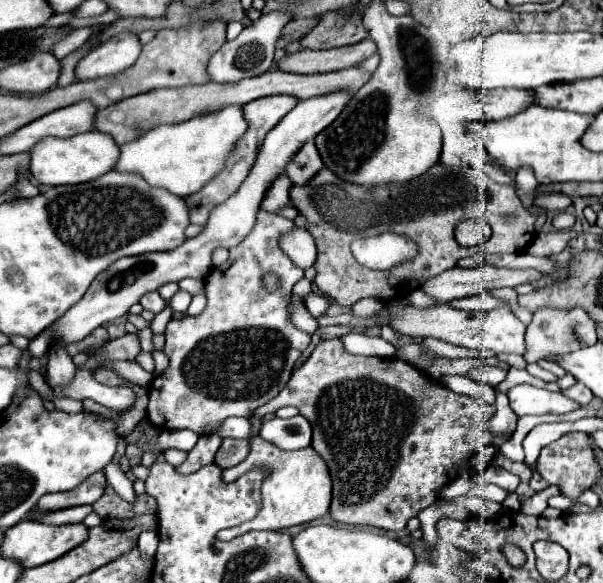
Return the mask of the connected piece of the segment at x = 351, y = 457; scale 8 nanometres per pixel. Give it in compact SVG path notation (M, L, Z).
M334 338L334 340L322 340L316 348L314 348L314 352L312 352L312 356L302 364L302 366L298 366L294 372L292 372L292 378L288 380L288 384L282 388L282 392L276 396L276 398L272 398L272 402L268 402L268 404L264 404L264 406L260 406L260 410L256 410L256 414L254 416L266 416L268 412L276 412L278 408L282 408L282 406L296 406L298 410L300 410L300 414L304 414L306 418L308 418L308 422L312 422L312 430L314 430L314 438L312 438L312 448L316 448L316 452L326 460L326 464L328 464L328 468L330 468L330 476L332 476L332 482L334 482L334 496L332 496L332 506L330 506L330 512L332 512L332 518L336 520L336 522L342 522L342 524L354 524L354 526L376 526L376 528L382 528L382 530L394 530L394 532L400 532L400 530L404 530L406 528L406 522L410 520L410 518L414 518L414 516L418 516L418 512L420 510L424 510L426 506L430 506L430 504L434 504L436 500L438 500L438 490L442 488L442 486L446 486L448 482L452 482L456 477L458 477L459 472L469 472L469 478L472 478L474 475L479 474L481 471L480 468L483 464L476 464L476 460L483 460L489 457L493 457L495 453L497 453L498 448L508 440L508 436L492 436L490 432L490 427L493 427L491 424L499 424L494 423L494 403L495 403L495 392L492 386L482 383L477 383L468 379L467 374L448 374L448 376L440 376L440 378L436 378L436 376L432 376L430 374L430 368L428 368L428 372L424 372L422 370L418 370L416 366L412 366L412 364L408 364L408 362L402 362L402 360L398 360L394 356L358 356L358 354L350 354L350 352L346 352L346 348L344 348L344 344L342 344L342 340L340 338Z

